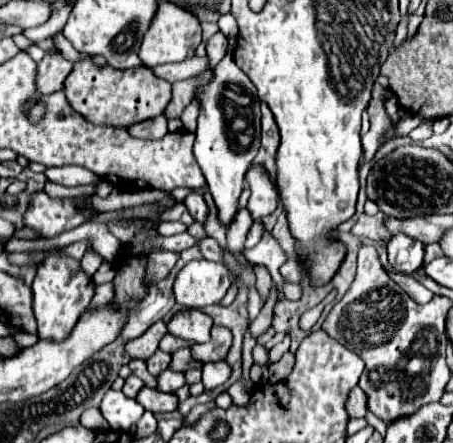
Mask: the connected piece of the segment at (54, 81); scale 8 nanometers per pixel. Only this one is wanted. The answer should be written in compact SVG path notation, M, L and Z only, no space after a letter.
M46 54L40 62L38 62L38 70L36 70L36 94L22 106L22 112L28 112L38 98L42 96L50 96L58 90L62 90L66 74L70 74L72 70L72 62L66 62L66 58L62 58L62 54Z

